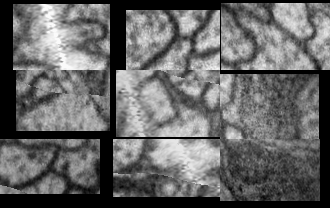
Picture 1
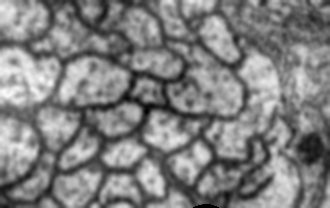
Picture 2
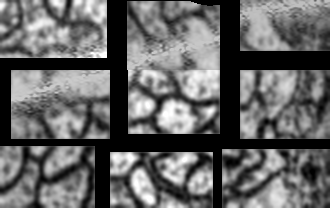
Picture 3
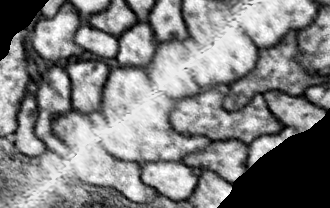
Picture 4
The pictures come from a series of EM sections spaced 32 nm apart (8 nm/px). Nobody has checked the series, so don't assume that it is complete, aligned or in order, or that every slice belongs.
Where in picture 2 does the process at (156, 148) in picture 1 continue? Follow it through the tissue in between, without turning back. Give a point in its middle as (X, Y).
(89, 80)

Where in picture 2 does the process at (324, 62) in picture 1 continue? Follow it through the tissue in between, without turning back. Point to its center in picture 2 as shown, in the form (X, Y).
(230, 138)

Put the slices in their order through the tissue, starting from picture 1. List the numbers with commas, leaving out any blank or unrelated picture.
1, 4, 3, 2

